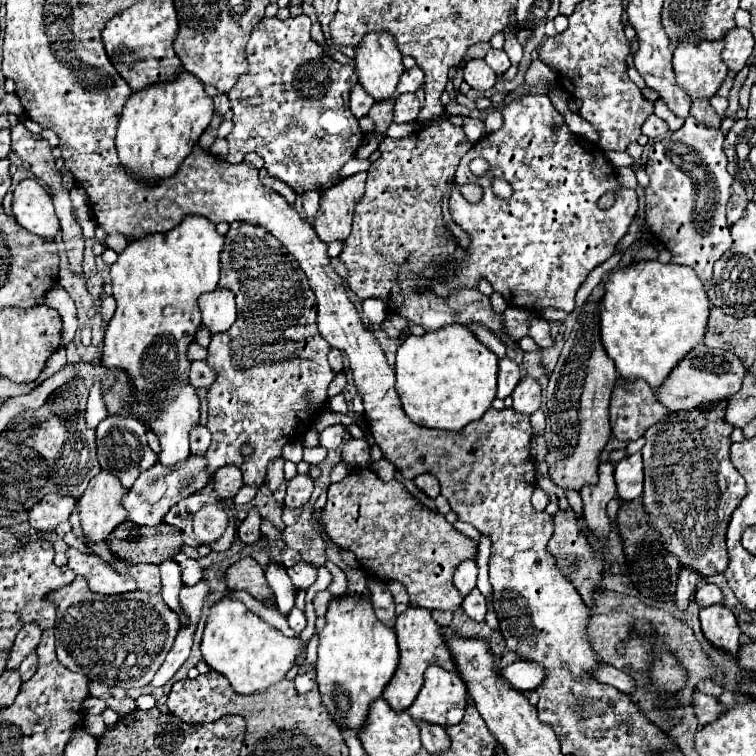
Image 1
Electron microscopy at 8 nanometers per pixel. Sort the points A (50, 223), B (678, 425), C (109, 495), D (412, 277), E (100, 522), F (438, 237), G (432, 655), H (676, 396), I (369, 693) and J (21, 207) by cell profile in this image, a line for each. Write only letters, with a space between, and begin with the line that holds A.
A J
B
C E
D F
G
H
I

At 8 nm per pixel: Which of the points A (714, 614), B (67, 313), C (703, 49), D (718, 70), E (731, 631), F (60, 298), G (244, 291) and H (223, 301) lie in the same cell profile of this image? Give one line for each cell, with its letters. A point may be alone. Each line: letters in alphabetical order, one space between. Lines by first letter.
A E
B F
C D
G
H

